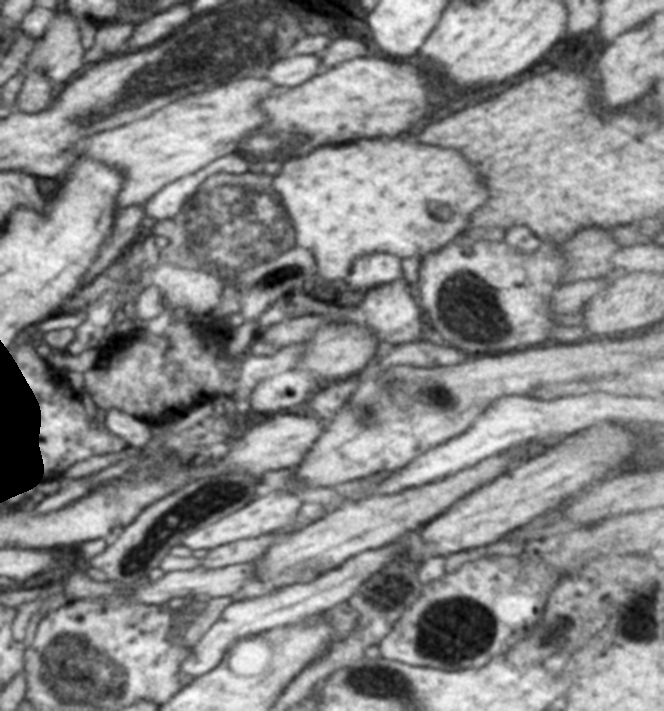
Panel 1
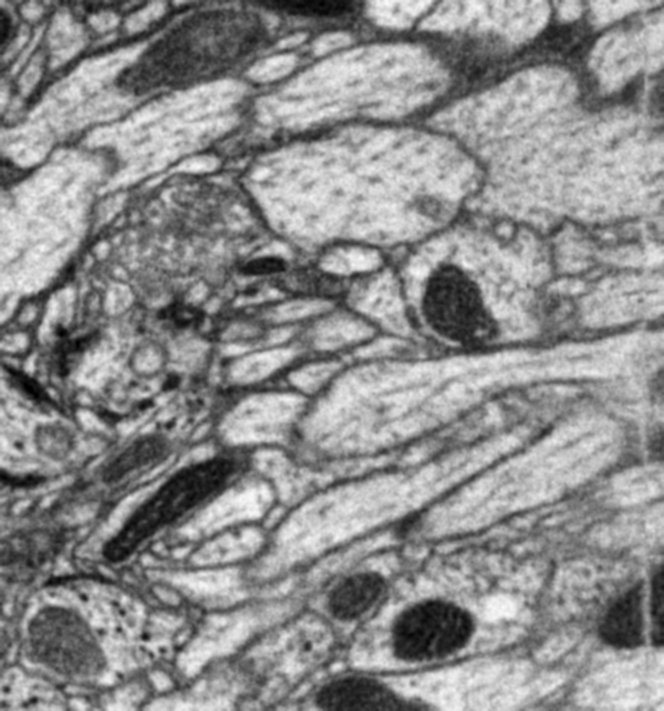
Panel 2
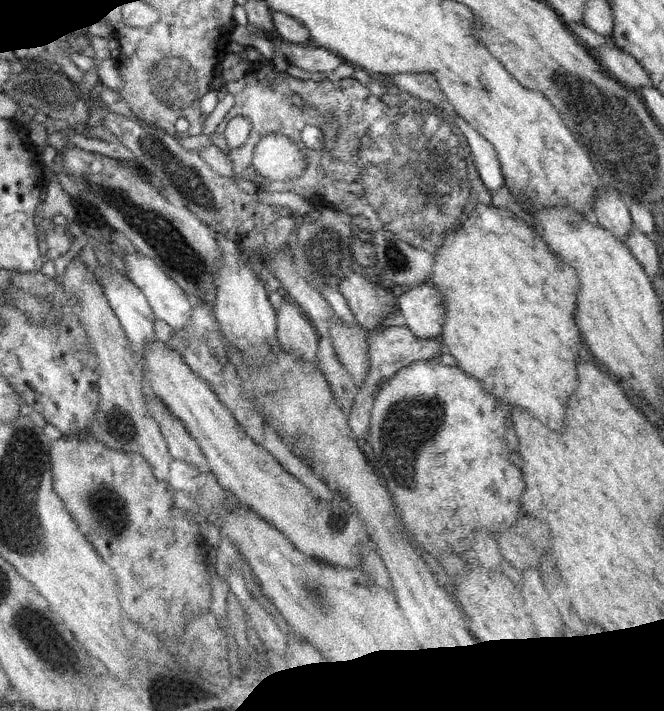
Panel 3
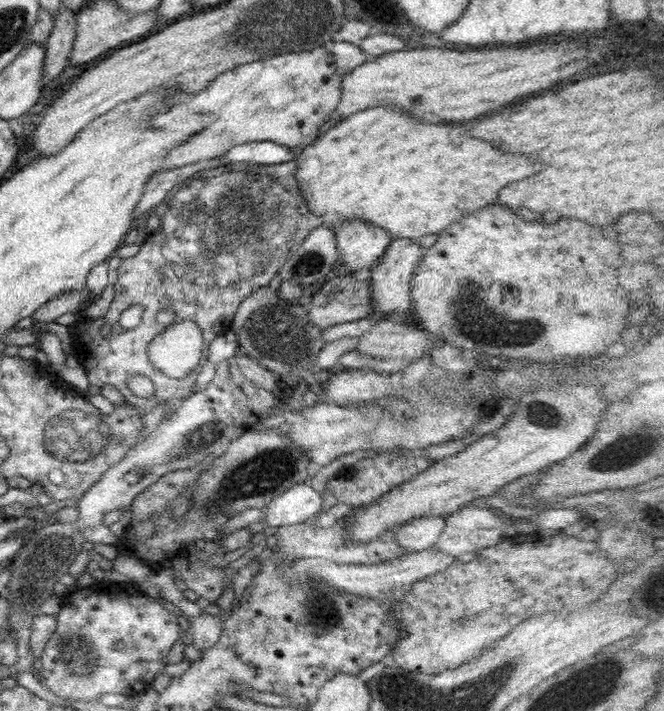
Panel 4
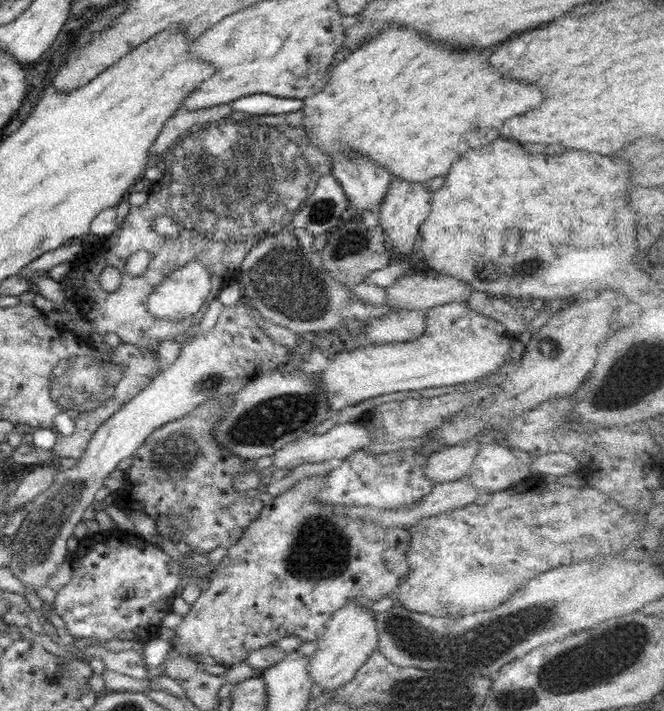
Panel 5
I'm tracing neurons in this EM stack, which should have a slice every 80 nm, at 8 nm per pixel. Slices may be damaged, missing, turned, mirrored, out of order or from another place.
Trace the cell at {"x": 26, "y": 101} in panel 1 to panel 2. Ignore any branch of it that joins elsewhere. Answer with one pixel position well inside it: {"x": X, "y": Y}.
{"x": 34, "y": 71}

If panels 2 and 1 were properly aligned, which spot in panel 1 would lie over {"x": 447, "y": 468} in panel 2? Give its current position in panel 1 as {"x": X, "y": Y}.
{"x": 471, "y": 474}

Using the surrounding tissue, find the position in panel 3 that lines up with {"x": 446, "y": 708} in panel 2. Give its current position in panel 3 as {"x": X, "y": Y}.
{"x": 35, "y": 543}

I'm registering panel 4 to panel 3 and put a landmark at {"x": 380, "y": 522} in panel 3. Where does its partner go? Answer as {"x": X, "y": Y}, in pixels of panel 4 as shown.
{"x": 560, "y": 374}

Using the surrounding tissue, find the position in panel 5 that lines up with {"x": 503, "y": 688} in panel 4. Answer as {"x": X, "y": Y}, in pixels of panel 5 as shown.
{"x": 513, "y": 641}

